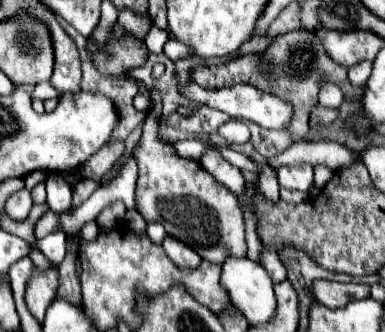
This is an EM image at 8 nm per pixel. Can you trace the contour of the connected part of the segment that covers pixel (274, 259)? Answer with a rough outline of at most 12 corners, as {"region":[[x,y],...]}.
{"region":[[264,249],[262,265],[274,283],[286,281],[286,267],[274,251]]}

